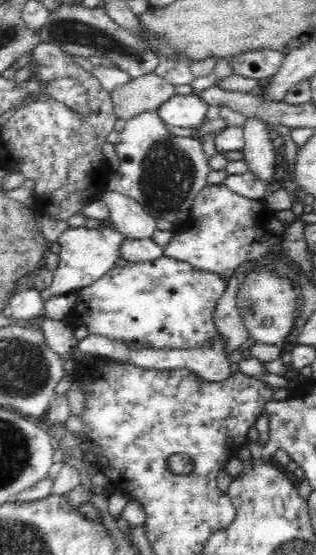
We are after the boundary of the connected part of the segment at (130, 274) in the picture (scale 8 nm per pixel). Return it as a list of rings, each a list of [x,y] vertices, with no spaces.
[[[159,256],[152,261],[128,263],[123,267],[113,267],[92,286],[84,287],[77,294],[77,306],[66,322],[71,327],[87,326],[89,334],[102,334],[111,340],[128,342],[134,348],[154,346],[155,348],[189,348],[201,346],[215,338],[218,332],[213,323],[215,302],[225,293],[228,282],[217,274],[200,272],[189,263]]]

